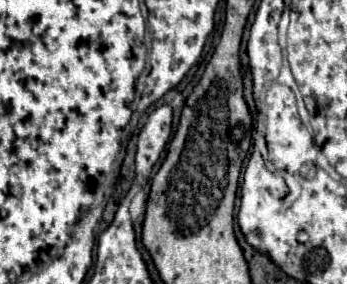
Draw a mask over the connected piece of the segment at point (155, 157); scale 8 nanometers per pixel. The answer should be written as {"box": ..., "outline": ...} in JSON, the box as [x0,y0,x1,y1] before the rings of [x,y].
{"box":[135,105,173,179],"outline":[[[161,105],[149,115],[137,139],[137,155],[135,155],[137,175],[149,179],[153,165],[159,161],[171,137],[171,121],[173,121],[173,111],[169,105]]]}

